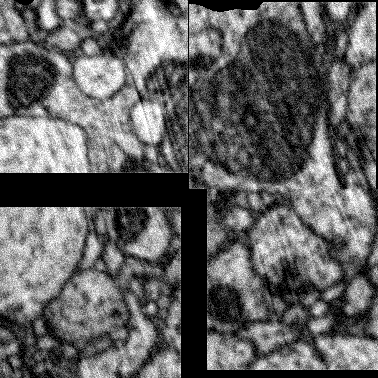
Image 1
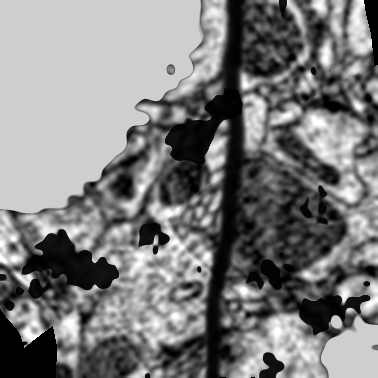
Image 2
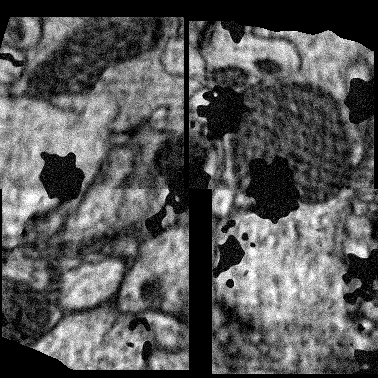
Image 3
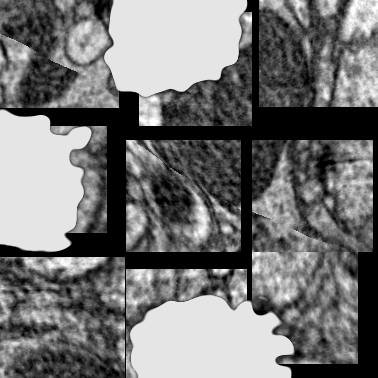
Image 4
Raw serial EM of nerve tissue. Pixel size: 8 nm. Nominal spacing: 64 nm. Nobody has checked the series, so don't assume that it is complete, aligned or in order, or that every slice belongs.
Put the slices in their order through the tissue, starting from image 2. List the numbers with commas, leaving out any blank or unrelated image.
2, 3, 4, 1

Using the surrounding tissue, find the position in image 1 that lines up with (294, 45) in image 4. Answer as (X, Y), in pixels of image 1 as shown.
(305, 57)

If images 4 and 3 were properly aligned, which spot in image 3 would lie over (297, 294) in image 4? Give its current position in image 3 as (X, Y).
(290, 316)

